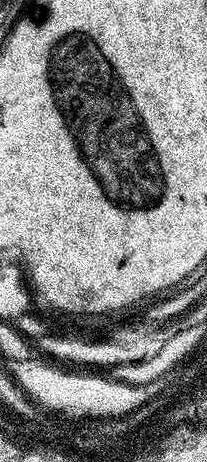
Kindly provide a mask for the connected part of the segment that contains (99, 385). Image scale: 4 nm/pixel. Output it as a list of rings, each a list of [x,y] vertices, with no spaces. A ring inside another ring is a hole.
[[[29,358],[24,362],[18,363],[20,375],[17,376],[17,381],[26,394],[33,399],[44,403],[44,405],[61,408],[67,412],[77,412],[77,414],[113,414],[113,412],[123,412],[129,410],[131,406],[135,406],[135,402],[143,402],[149,396],[153,396],[157,392],[157,388],[147,383],[146,385],[129,385],[115,381],[110,376],[93,376],[91,372],[67,372],[55,366],[55,364],[42,360],[37,363],[37,360]]]

